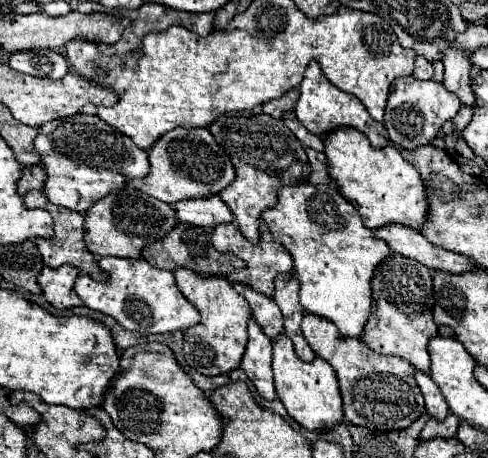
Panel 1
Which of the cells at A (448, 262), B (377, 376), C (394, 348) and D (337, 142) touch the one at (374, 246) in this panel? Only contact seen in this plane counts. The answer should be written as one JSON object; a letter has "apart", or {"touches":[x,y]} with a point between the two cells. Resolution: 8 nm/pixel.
{"A":{"touches":[382,239]},"B":{"touches":[334,323]},"C":{"touches":[370,293]},"D":{"touches":[352,205]}}

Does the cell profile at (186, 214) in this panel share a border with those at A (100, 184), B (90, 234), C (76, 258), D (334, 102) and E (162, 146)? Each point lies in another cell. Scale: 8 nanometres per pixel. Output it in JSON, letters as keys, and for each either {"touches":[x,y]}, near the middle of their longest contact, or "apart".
{"A":"apart","B":{"touches":[175,213]},"C":"apart","D":"apart","E":{"touches":[195,197]}}

